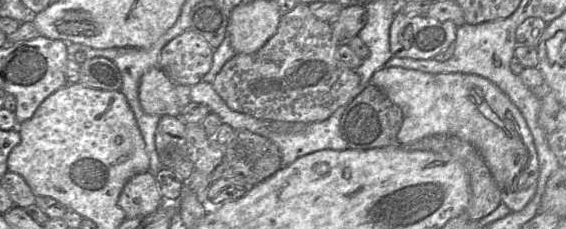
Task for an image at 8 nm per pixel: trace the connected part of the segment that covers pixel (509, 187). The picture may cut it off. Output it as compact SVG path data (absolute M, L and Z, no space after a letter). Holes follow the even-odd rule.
M383 67L376 70L373 73L369 83L371 83L372 85L380 89L382 92L384 92L384 94L390 99L390 101L396 104L401 109L403 115L403 122L397 134L397 139L401 144L412 143L418 139L434 134L450 134L450 135L458 136L461 139L470 142L478 149L499 188L502 203L505 204L511 212L521 211L532 199L532 197L536 192L536 187L537 187L537 179L539 176L539 162L538 162L538 157L533 143L531 132L524 118L522 117L521 113L516 108L516 106L511 102L508 96L504 94L493 83L478 75L463 74L463 73L430 74L430 73L425 73L421 71L411 70L411 69L404 69L400 67ZM482 102L486 102L489 108L491 109L491 111L493 112L493 120L487 119L479 111L479 107L480 105L482 105L481 104Z

